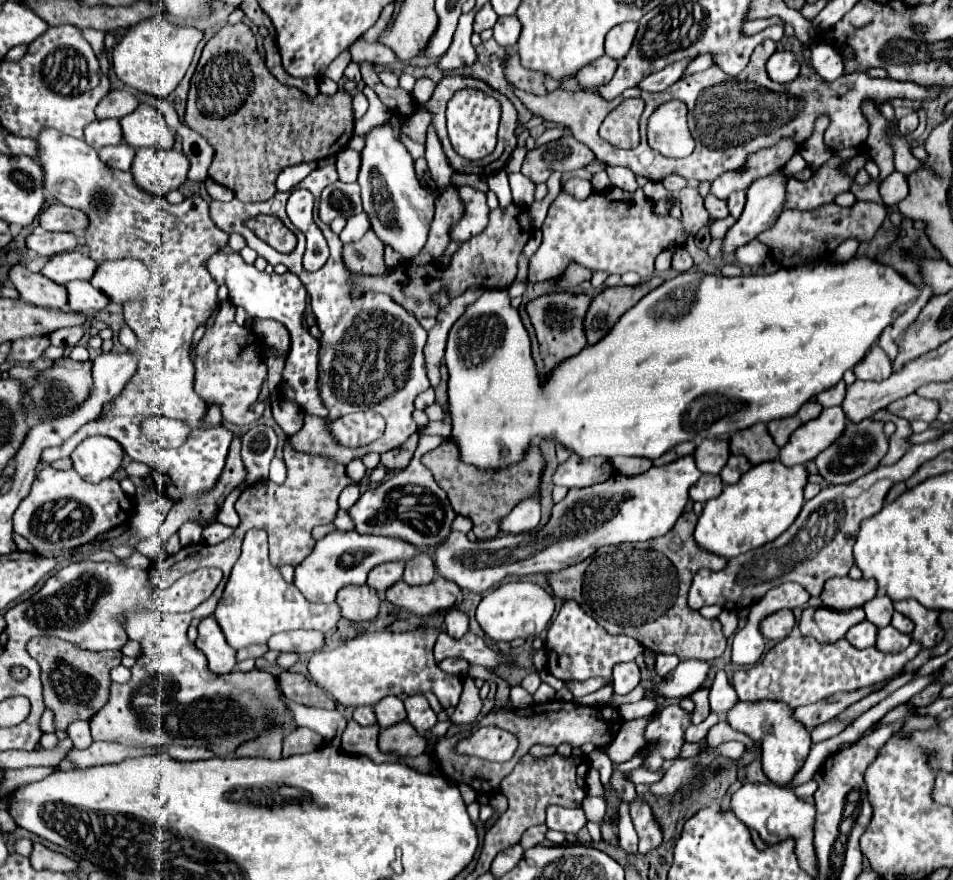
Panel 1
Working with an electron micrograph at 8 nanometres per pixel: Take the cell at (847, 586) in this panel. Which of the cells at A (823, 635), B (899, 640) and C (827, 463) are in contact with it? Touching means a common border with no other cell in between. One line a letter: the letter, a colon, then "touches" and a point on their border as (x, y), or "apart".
A: touches (840, 610)
B: apart
C: apart

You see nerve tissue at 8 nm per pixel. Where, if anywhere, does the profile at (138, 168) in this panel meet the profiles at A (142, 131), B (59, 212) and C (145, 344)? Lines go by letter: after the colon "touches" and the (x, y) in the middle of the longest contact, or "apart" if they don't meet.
A: touches (146, 146)
B: apart
C: touches (142, 188)

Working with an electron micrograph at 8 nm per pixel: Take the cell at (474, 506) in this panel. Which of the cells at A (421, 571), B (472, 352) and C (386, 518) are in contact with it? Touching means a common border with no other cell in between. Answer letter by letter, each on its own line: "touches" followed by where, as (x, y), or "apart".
A: apart
B: touches (489, 469)
C: touches (438, 485)

